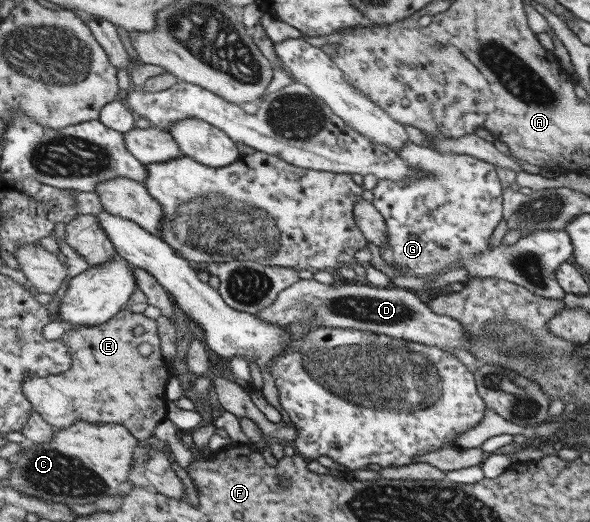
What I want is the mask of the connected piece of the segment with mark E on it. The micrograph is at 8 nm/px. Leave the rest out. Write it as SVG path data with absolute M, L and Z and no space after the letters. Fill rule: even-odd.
M121 308L108 321L98 325L76 326L69 328L60 336L60 340L69 349L70 367L66 372L46 377L26 377L22 381L20 391L30 402L30 406L46 423L55 429L66 429L76 421L86 423L110 423L124 426L137 441L148 438L153 434L154 427L165 418L163 396L164 383L168 382L170 372L165 359L161 358L159 349L160 339L156 335L154 320L146 318L141 313L132 313ZM140 325L143 332L134 336L132 328ZM142 343L150 345L150 355L142 357L138 353L138 346Z

